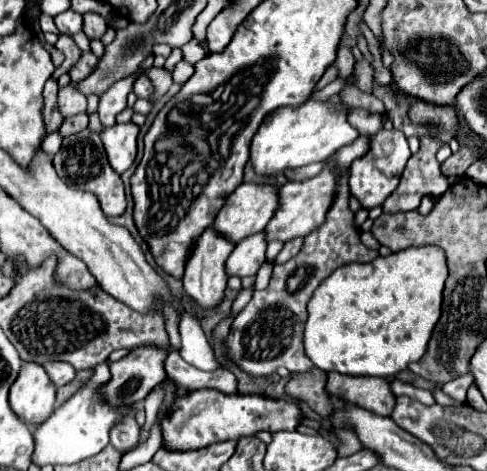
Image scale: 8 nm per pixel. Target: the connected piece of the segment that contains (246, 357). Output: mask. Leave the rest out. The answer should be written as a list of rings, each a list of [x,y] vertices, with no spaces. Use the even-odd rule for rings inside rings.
[[[337,168],[337,188],[335,188],[335,198],[333,204],[325,216],[325,222],[315,228],[313,232],[309,232],[303,238],[303,248],[299,250],[297,256],[293,256],[291,260],[287,260],[285,264],[275,264],[273,268],[273,276],[271,282],[265,290],[255,290],[253,298],[249,300],[249,304],[235,316],[233,324],[231,324],[231,332],[227,338],[227,348],[229,348],[229,358],[235,360],[245,372],[249,374],[257,374],[257,376],[267,376],[271,372],[275,372],[279,366],[285,366],[289,372],[307,372],[313,362],[307,358],[305,348],[303,348],[303,330],[305,330],[305,312],[307,312],[307,302],[311,300],[315,288],[339,266],[345,266],[349,262],[371,262],[375,260],[379,254],[377,250],[367,248],[361,242],[361,230],[355,224],[355,214],[349,208],[349,174],[345,170]]]

